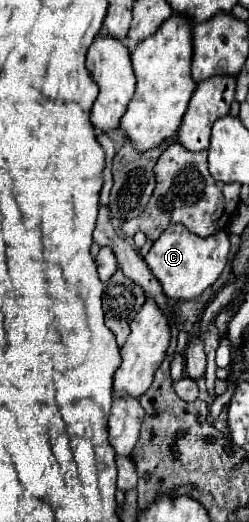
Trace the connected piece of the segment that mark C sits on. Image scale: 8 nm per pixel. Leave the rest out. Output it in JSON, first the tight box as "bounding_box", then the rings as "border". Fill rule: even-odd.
{"bounding_box":[145,224,229,300],"border":[[[171,224],[159,240],[153,242],[149,254],[145,256],[147,266],[151,268],[153,276],[159,280],[163,292],[171,300],[193,300],[199,298],[205,288],[209,288],[223,272],[227,264],[229,252],[229,236],[227,232],[217,232],[215,236],[201,238],[189,232],[183,224]]]}

